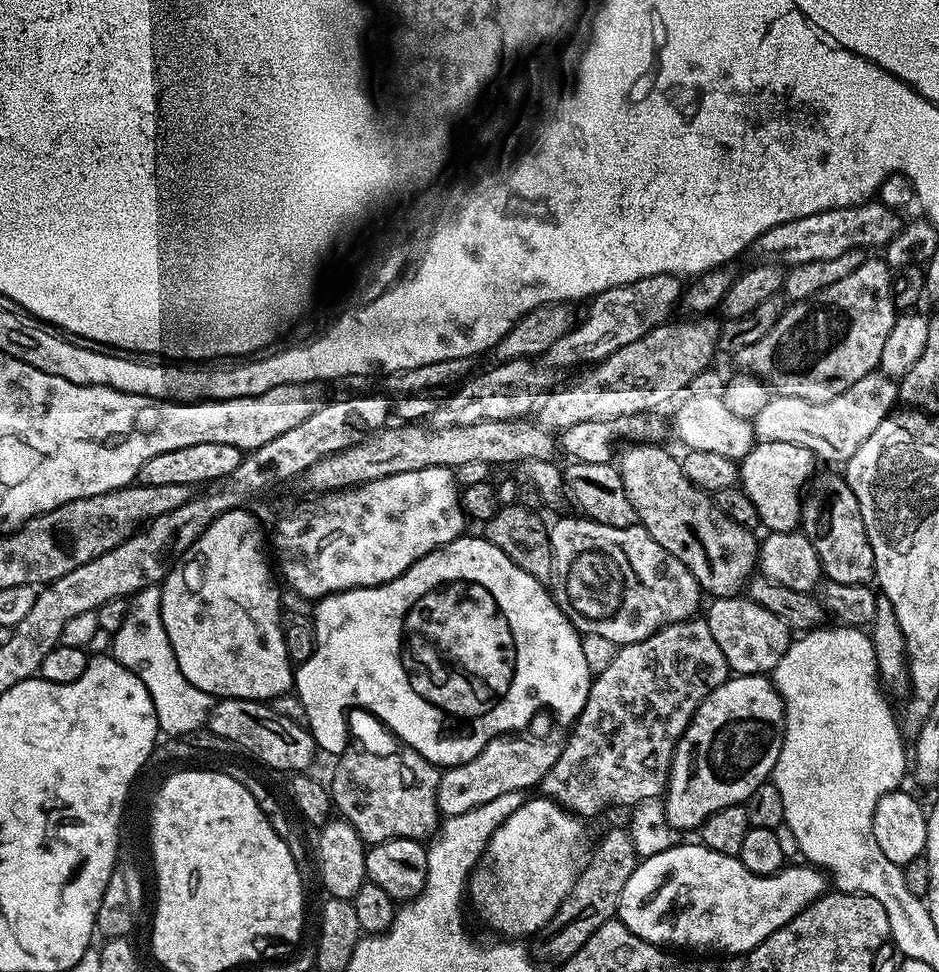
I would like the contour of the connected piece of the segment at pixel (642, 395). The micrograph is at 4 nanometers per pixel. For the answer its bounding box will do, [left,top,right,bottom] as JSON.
[534,318,722,434]

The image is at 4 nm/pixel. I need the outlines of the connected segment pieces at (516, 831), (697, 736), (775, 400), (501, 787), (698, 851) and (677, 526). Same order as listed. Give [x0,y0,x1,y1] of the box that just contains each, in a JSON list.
[[466,794,586,937],[662,675,784,833],[752,371,898,466],[436,738,561,818],[618,842,825,954],[618,442,758,597]]

